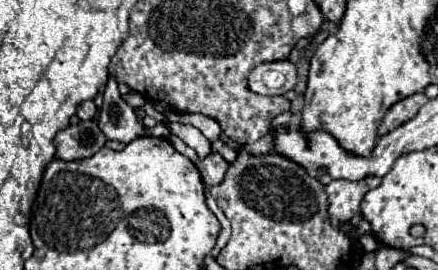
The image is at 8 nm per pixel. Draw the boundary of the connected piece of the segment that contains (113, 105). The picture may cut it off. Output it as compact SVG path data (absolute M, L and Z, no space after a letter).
M109 80L103 92L103 106L99 110L99 128L103 130L107 140L119 140L125 144L143 134L155 136L153 130L151 132L143 130L133 108L121 98L115 80Z

